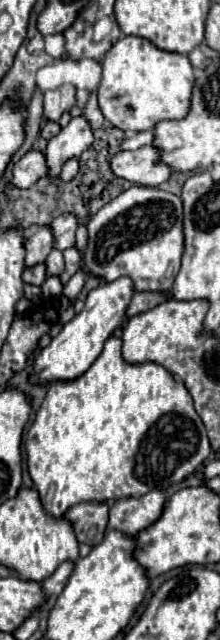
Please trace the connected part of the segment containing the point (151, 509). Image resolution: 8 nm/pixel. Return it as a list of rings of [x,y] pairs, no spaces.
[[[150,491],[140,499],[120,499],[110,507],[106,531],[122,531],[134,537],[144,527],[152,525],[164,507],[164,491]]]

